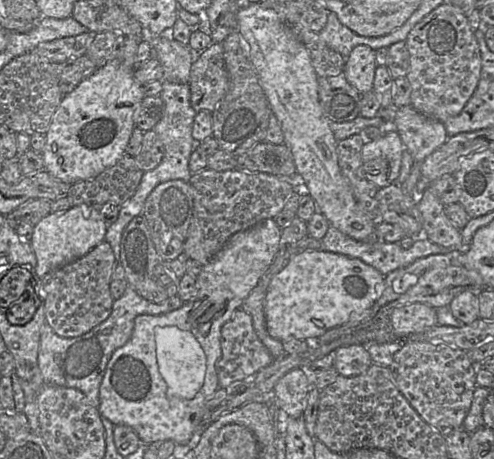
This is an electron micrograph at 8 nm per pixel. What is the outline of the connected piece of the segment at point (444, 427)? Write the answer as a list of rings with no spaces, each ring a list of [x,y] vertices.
[[[405,340],[389,367],[398,389],[425,422],[444,436],[463,426],[478,386],[476,366],[467,351],[447,344]]]

